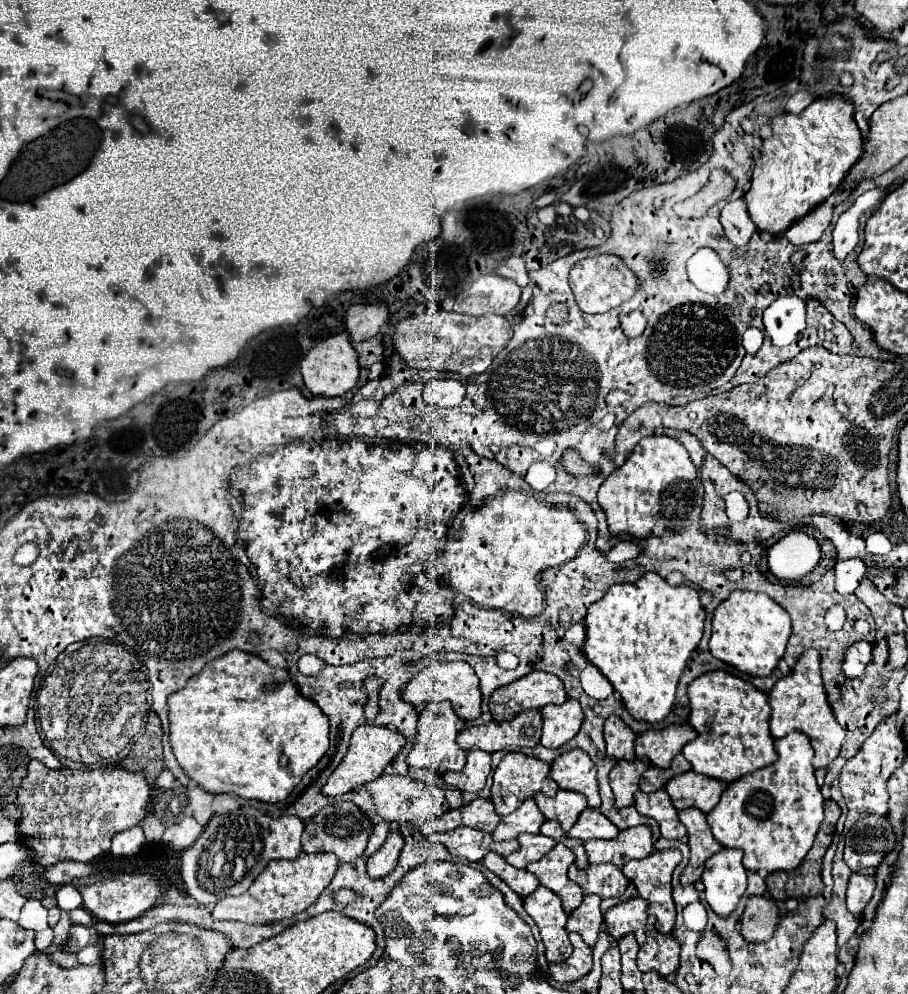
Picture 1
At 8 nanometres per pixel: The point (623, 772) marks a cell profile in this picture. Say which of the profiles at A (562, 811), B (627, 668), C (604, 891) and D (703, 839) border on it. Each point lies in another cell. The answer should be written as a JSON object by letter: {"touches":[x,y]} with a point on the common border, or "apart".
{"A":"apart","B":"apart","C":"apart","D":"apart"}

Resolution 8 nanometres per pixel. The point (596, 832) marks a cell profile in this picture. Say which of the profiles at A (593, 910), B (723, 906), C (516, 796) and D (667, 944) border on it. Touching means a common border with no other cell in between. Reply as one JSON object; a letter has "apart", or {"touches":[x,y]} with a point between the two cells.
{"A":"apart","B":"apart","C":"apart","D":"apart"}

